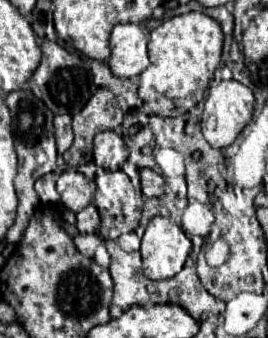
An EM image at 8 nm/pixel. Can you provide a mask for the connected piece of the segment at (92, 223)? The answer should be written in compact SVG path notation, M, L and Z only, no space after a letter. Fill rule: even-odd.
M88 204L76 214L76 228L80 234L94 234L98 228L98 210L94 204Z

